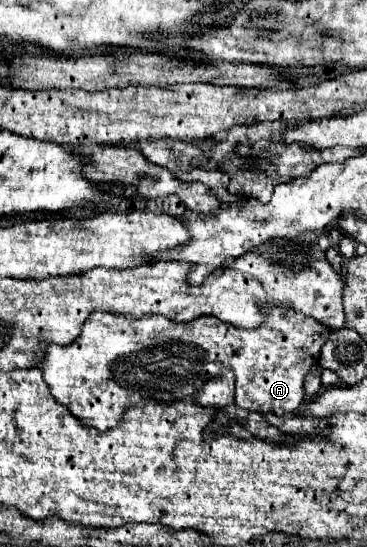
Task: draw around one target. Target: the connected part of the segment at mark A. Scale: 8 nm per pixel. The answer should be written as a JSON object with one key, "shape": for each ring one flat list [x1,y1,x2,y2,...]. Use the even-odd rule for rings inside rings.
{"shape":[[269,304,267,320,255,328,237,328,229,322,221,322,217,318,199,316,191,322,175,322,165,318,163,314,147,314,145,318,133,320,125,314,101,312,95,310,83,324,83,330,75,342,69,346,49,346,45,362,41,370,45,372,45,382,53,394,53,398,65,406,75,418,83,420,85,426,93,426,97,430,109,430,117,426,125,406,137,406,137,402,173,402,183,396,193,396,199,386,203,386,205,378,221,372,223,368,233,370,237,396,235,404,245,410,273,412,275,416,293,414,303,402,303,378,311,370,313,364,319,362,321,346,325,338,329,338,329,328,321,326,317,320,305,316,295,310,285,310],[165,346,189,346,193,350,193,370,189,370,189,378,185,378,185,386,169,386,169,394,165,394,165,374,161,374,161,366,157,366,157,354,165,350]]}

